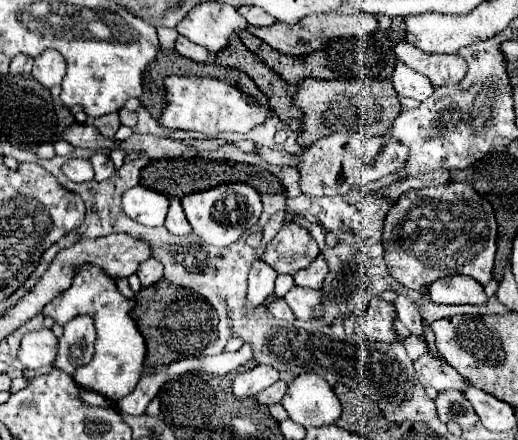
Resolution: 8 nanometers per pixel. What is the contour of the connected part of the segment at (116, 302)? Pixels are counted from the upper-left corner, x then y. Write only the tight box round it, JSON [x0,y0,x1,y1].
[44,268,146,400]

